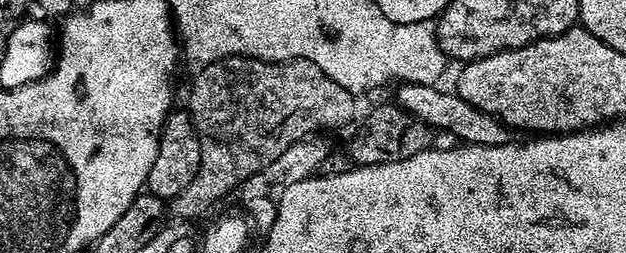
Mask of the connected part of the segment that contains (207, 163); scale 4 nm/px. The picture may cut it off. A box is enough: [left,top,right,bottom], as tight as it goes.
[170,58,356,218]

